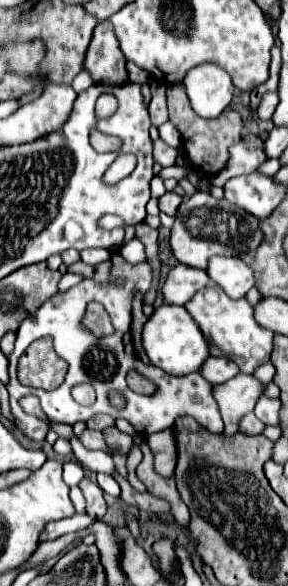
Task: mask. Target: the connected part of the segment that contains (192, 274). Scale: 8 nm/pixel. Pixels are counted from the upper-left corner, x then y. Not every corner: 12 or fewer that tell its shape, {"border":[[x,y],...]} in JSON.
{"border":[[179,263],[161,287],[165,303],[185,305],[207,283],[203,269]]}

